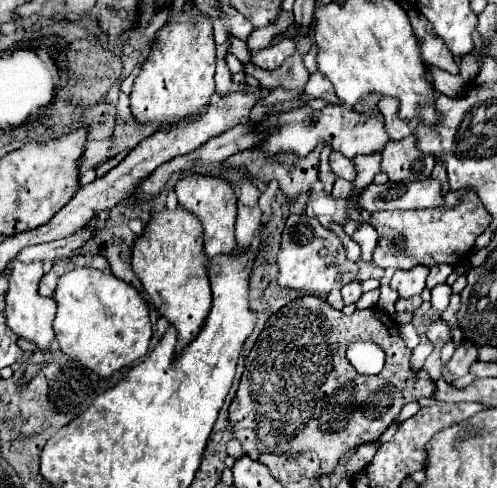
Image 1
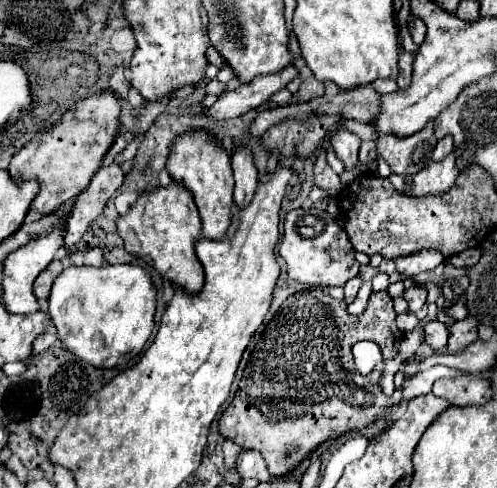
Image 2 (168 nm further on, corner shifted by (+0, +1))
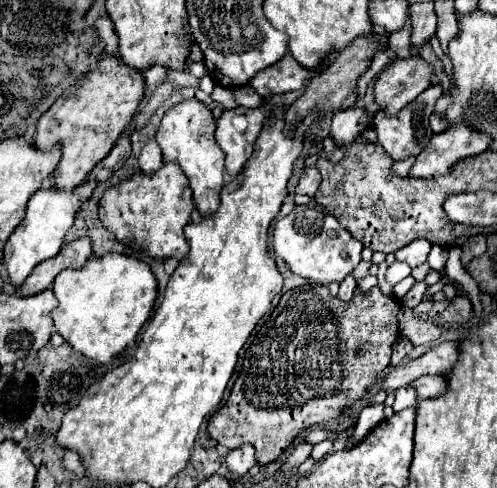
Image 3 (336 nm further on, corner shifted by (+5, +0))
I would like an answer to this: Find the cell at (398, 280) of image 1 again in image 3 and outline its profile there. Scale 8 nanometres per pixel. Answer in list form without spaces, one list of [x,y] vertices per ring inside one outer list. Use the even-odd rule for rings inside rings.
[[[415,240],[413,244],[397,250],[395,258],[399,262],[407,262],[411,268],[415,268],[415,266],[421,266],[427,262],[429,250],[431,250],[431,244],[427,240]]]

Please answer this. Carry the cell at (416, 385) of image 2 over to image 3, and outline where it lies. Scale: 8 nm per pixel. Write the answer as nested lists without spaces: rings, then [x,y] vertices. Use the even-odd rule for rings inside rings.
[[[403,386],[403,388],[397,388],[395,390],[395,404],[393,404],[393,410],[403,410],[407,406],[417,406],[417,394],[415,394],[415,388],[413,386]]]

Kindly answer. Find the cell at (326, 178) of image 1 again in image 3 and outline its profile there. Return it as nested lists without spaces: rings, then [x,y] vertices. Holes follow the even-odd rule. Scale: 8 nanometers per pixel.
[[[305,168],[303,176],[297,184],[297,194],[307,194],[311,198],[315,198],[317,188],[321,186],[321,174],[317,168]]]

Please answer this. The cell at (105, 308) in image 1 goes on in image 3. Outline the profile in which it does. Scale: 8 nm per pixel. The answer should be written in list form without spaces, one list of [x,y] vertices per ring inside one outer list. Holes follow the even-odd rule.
[[[107,254],[103,258],[91,258],[79,270],[61,270],[53,280],[53,292],[59,300],[51,312],[57,332],[73,350],[99,364],[109,364],[129,344],[135,344],[139,330],[149,320],[157,298],[157,280],[143,260]]]

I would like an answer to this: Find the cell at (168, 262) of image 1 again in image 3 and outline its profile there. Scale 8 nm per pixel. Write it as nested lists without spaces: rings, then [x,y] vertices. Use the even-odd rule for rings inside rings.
[[[169,162],[153,174],[137,172],[123,184],[107,188],[99,204],[99,220],[125,246],[139,246],[151,258],[173,258],[181,262],[189,254],[189,244],[183,234],[193,212],[189,192],[189,180],[183,176],[183,170],[175,162]]]

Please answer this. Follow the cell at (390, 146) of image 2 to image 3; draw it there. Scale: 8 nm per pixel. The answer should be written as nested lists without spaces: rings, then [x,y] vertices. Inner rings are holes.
[[[433,84],[429,86],[425,92],[421,92],[411,104],[407,104],[397,116],[393,118],[387,118],[383,112],[377,112],[375,114],[375,122],[373,122],[373,128],[379,136],[379,142],[381,146],[385,148],[385,152],[397,162],[397,160],[407,160],[411,156],[419,156],[423,152],[423,148],[427,148],[433,132],[429,128],[429,116],[433,114],[433,108],[435,108],[435,102],[437,98],[441,96],[443,88],[441,84]]]

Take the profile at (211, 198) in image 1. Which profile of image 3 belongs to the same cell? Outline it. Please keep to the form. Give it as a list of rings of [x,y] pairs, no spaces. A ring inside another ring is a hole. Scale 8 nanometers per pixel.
[[[185,100],[169,108],[161,120],[157,130],[157,144],[161,146],[165,162],[177,162],[185,176],[189,178],[195,208],[203,218],[211,216],[219,208],[219,192],[225,182],[225,166],[223,166],[223,150],[215,140],[215,118],[205,104],[199,100]]]

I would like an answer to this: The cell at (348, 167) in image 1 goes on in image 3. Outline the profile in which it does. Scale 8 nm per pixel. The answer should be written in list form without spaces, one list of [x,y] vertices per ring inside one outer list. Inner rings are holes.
[[[349,108],[349,110],[341,110],[333,116],[331,122],[331,138],[341,144],[347,146],[351,144],[367,126],[367,112],[363,108]]]

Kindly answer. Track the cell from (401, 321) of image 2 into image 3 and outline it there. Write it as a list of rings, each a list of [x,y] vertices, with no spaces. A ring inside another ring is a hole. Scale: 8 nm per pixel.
[[[401,308],[397,318],[399,318],[401,334],[407,336],[411,340],[411,344],[415,344],[415,346],[437,342],[441,336],[441,328],[435,322],[417,318],[413,314],[413,310],[409,310],[409,308]]]

